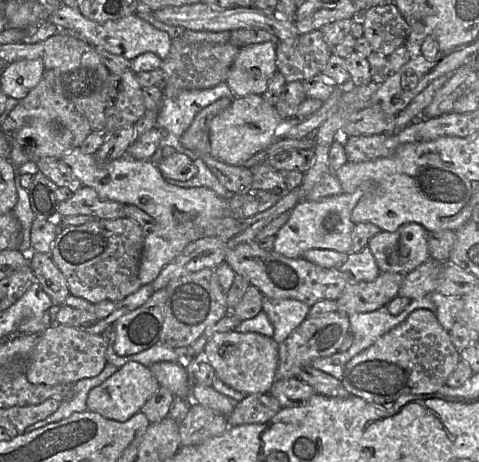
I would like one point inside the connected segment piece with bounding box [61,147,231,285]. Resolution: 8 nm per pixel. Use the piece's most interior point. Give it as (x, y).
(180, 214)

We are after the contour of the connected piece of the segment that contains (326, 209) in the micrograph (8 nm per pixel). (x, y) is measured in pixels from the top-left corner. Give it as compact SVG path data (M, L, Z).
M365 183L353 193L343 192L318 201L301 200L292 208L288 221L275 235L273 251L288 258L301 258L306 250L313 248L351 253L351 234L355 226L351 214L368 188L369 183Z

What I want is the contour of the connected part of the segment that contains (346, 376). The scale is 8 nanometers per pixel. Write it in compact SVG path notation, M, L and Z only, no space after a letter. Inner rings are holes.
M417 309L370 347L354 356L345 366L341 383L349 394L367 402L392 404L404 395L438 394L460 360L460 351L452 344L448 332L440 325L435 314L427 309Z

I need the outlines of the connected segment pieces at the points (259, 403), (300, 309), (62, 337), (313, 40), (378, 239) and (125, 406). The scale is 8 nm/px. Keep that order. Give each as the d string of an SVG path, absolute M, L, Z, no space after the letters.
M251 394L236 404L228 417L228 423L229 426L266 423L281 409L281 405L272 395Z
M294 299L267 300L262 304L274 328L272 339L283 342L307 317L309 306Z
M63 324L48 327L39 334L26 377L31 384L74 384L100 374L107 363L106 351L107 343L103 334L90 334Z
M321 30L298 35L295 39L277 41L276 66L286 82L304 81L322 73L333 48L324 40Z
M416 223L402 225L395 232L380 231L368 242L382 272L406 275L430 259L428 231Z
M129 361L89 391L86 400L87 410L99 413L108 419L125 422L140 412L142 406L158 391L159 387L149 367L136 361Z

